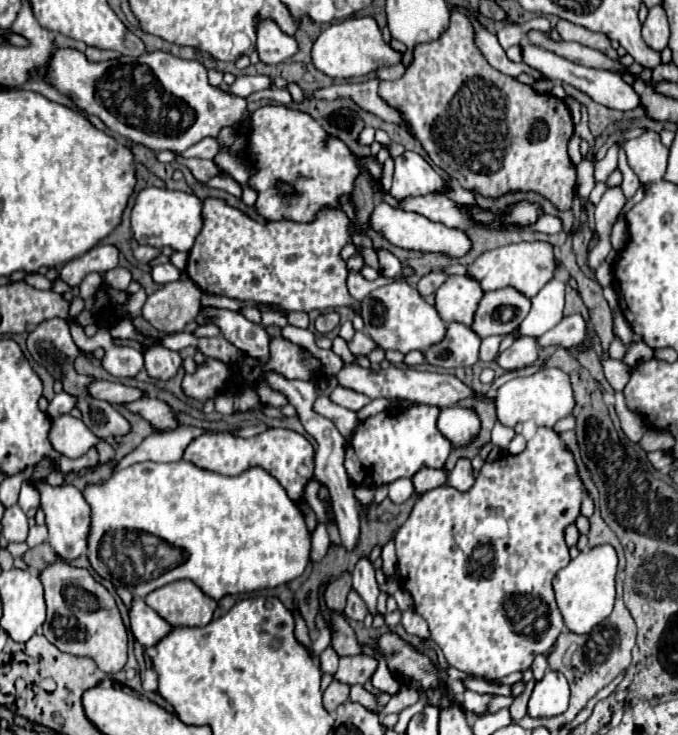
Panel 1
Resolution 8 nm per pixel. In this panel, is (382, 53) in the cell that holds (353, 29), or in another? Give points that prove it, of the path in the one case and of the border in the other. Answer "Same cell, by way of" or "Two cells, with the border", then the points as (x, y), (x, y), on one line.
Same cell, by way of (364, 47)

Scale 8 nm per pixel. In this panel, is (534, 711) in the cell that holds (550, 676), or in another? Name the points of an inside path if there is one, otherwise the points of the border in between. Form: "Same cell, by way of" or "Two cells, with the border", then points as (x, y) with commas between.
Same cell, by way of (545, 697)

